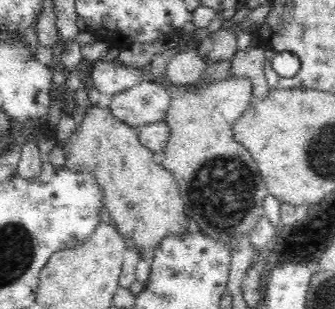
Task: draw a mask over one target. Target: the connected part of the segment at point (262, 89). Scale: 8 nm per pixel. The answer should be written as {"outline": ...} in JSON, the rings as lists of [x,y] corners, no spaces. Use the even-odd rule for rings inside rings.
{"outline":[[[259,45],[254,48],[247,47],[245,50],[238,50],[231,59],[231,75],[234,77],[247,77],[251,81],[254,100],[266,97],[270,91],[265,76],[265,62],[266,54]]]}

